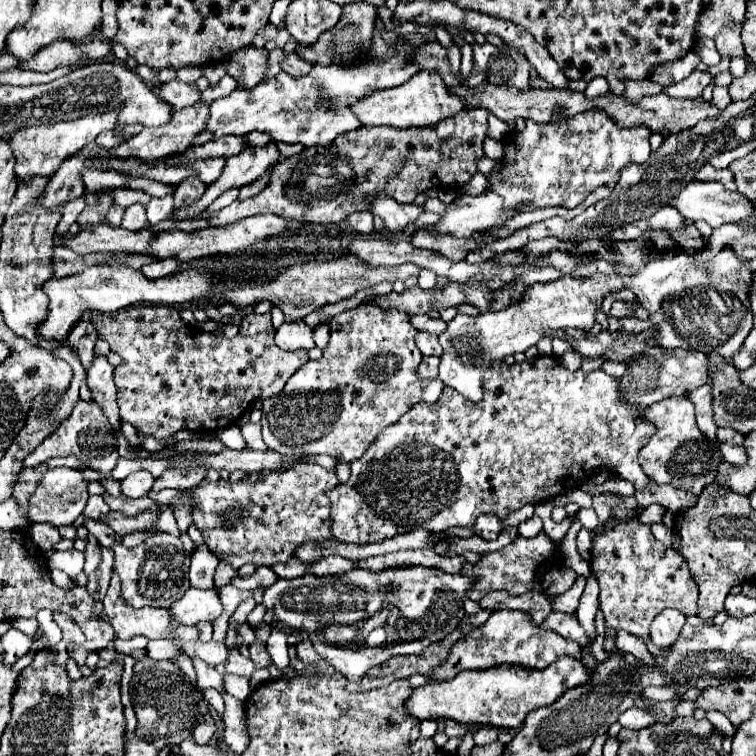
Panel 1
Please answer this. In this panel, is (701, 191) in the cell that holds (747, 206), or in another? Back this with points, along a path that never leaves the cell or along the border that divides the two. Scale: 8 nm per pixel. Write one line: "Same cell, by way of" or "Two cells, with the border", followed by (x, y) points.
Same cell, by way of (729, 211)

